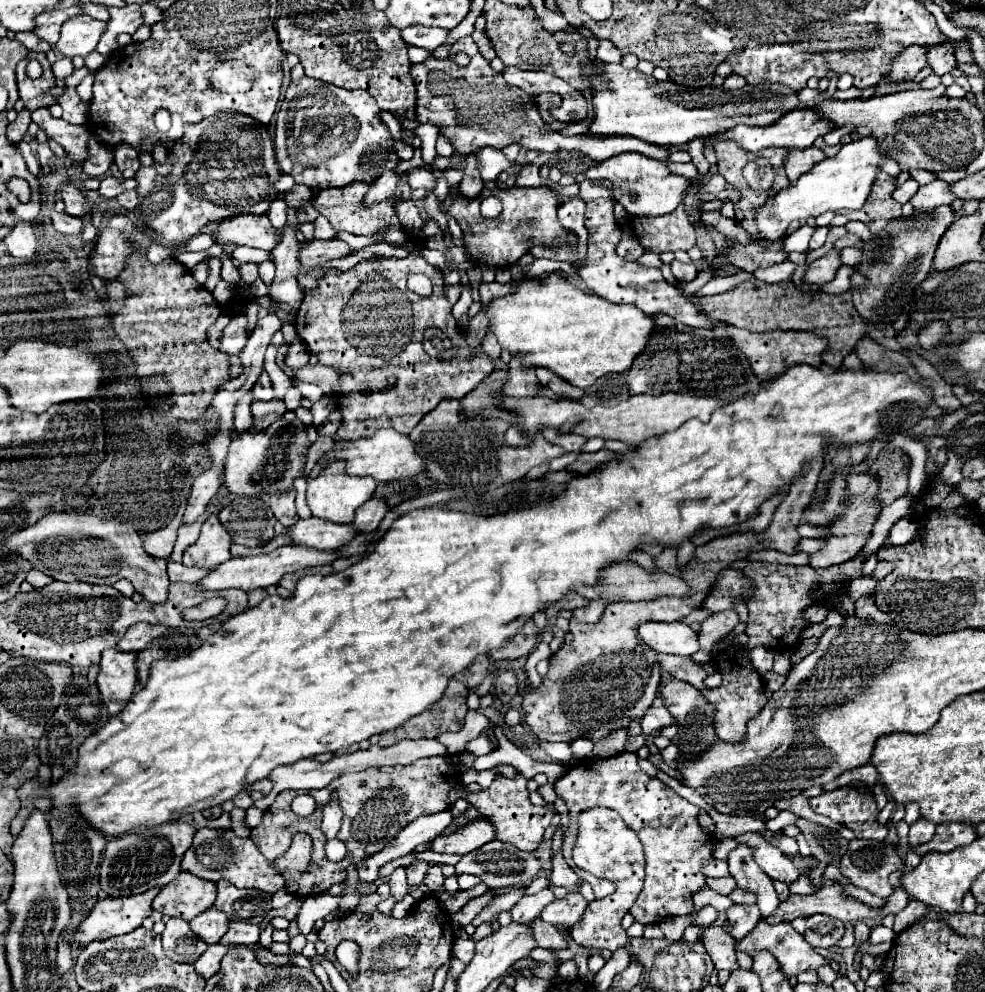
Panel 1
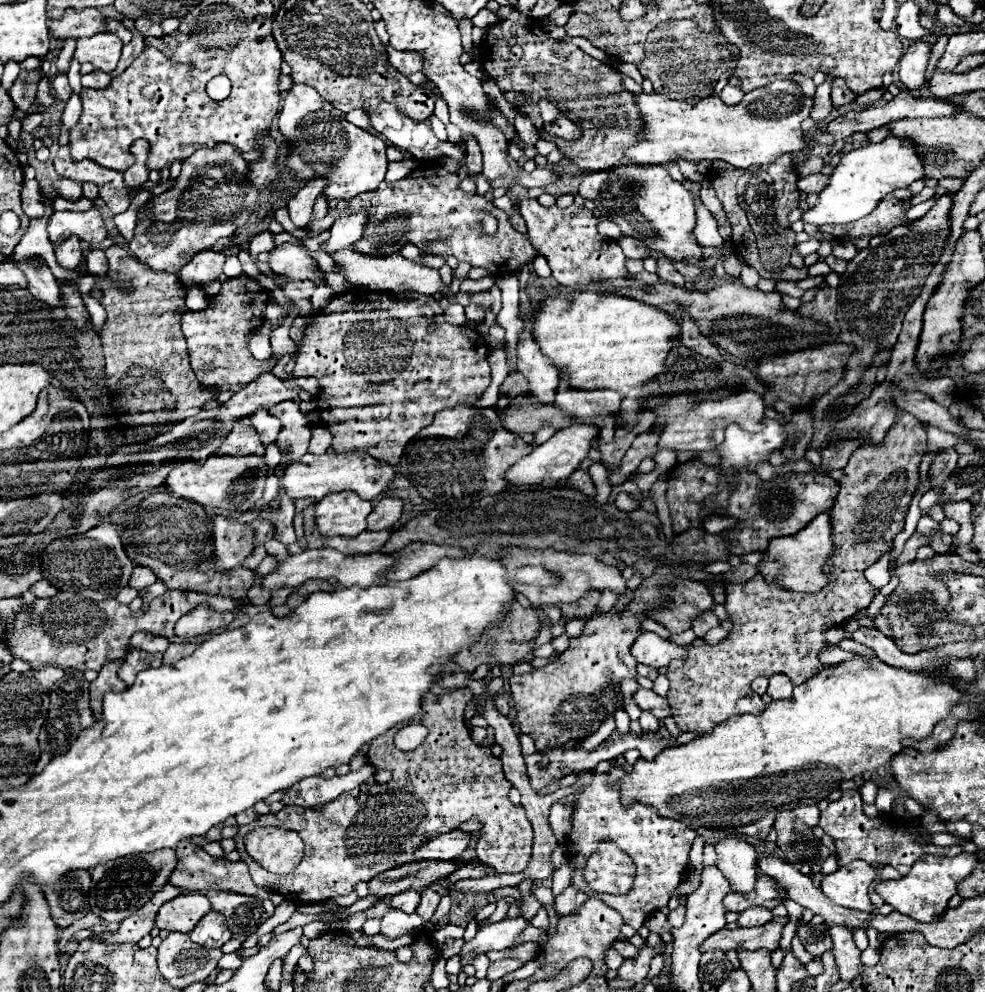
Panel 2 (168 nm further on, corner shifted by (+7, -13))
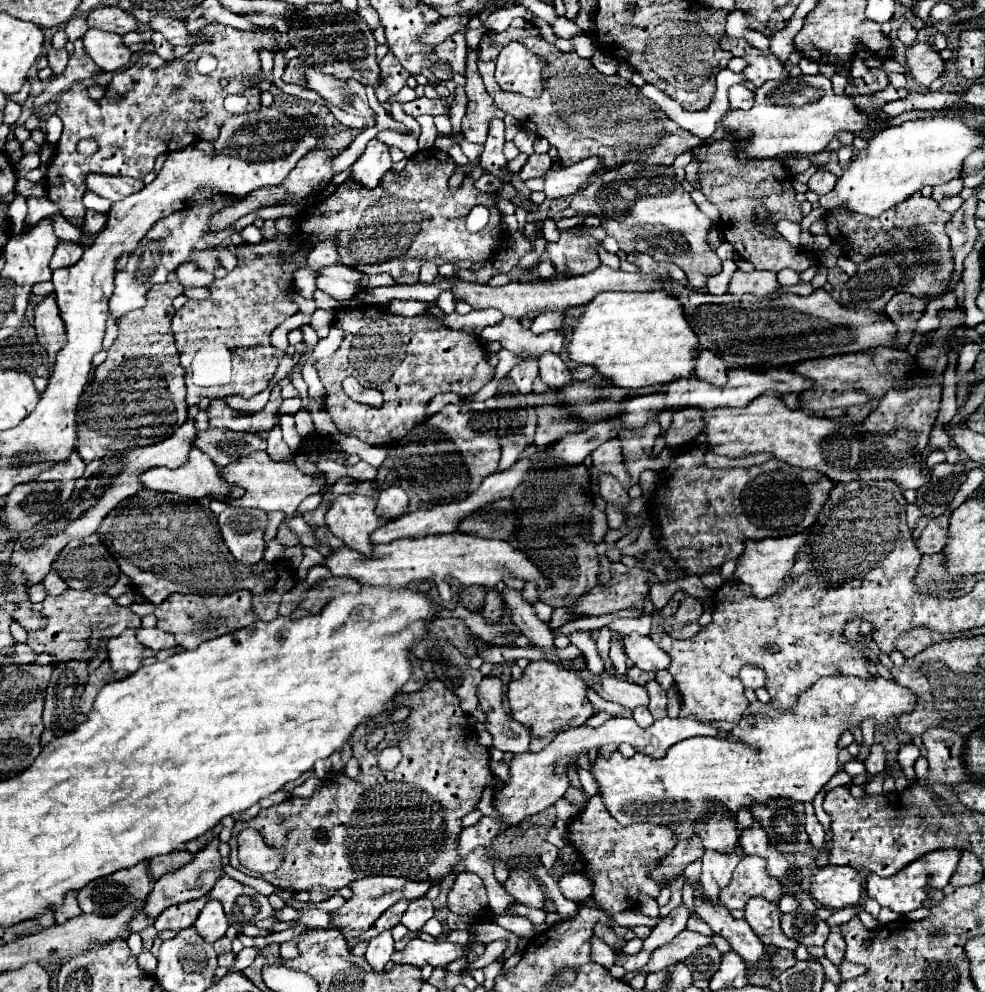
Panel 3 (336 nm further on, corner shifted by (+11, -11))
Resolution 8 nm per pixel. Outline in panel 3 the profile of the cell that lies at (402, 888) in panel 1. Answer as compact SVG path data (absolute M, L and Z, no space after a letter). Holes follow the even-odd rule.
M383 930L379 936L375 936L371 942L369 942L369 948L365 952L365 958L367 962L375 968L375 970L383 970L385 964L389 962L391 954L395 952L395 940L391 936L391 930Z

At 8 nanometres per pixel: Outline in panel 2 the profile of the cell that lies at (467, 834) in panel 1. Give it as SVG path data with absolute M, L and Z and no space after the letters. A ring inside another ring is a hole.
M421 860L413 864L405 864L401 868L393 868L389 872L383 872L381 876L373 878L369 886L369 894L377 900L385 900L387 896L395 896L403 890L417 890L423 892L427 886L435 884L437 880L447 878L451 872L457 870L457 862L433 862L433 860Z

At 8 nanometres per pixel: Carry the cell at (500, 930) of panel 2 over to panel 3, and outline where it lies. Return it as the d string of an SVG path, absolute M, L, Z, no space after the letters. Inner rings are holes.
M421 938L409 940L409 944L401 952L393 952L391 960L395 964L413 964L423 968L425 964L431 964L433 968L441 966L445 968L449 962L465 958L469 954L471 946L461 946L449 940L439 942L425 942Z

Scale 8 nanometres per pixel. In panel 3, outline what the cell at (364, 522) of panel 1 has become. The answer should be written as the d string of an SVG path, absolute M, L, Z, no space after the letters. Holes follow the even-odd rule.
M389 486L379 494L375 508L377 516L393 520L397 516L403 516L405 512L407 512L407 494L399 486Z

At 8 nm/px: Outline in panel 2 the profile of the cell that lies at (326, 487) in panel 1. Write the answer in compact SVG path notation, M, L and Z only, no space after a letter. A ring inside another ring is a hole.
M353 492L329 494L315 506L317 526L323 536L345 536L355 538L367 528L367 516L373 504L361 500Z

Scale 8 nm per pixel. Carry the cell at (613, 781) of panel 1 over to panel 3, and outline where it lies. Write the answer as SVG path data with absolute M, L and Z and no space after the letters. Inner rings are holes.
M595 794L589 798L587 806L575 816L573 822L567 824L567 840L575 846L575 850L579 852L579 856L585 862L585 874L591 878L593 882L593 900L607 912L625 912L629 908L635 908L635 902L639 898L639 894L647 894L651 898L657 898L663 882L657 882L651 872L657 868L657 864L661 862L661 858L665 858L673 846L677 844L677 834L669 828L669 826L661 826L661 824L633 824L633 826L621 826L611 814L609 810L605 810L605 804L601 802L601 794Z

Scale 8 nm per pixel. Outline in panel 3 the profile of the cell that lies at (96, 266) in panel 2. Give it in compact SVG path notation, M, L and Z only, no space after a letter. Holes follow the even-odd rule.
M110 312L108 313L108 318L106 321L106 331L103 338L102 348L106 351L112 346L115 338L118 335L118 326Z

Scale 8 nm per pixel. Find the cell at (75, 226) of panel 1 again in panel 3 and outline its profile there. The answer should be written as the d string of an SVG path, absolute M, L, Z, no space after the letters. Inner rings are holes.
M59 242L57 250L51 258L51 270L65 268L73 262L77 262L83 256L83 246L79 242Z

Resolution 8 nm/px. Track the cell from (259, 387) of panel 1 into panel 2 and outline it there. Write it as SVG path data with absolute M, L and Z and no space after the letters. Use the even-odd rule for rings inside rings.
M257 410L249 420L253 422L253 426L255 426L255 430L259 432L259 438L261 438L261 442L263 442L265 446L273 444L273 442L277 440L277 434L279 434L281 428L283 428L281 420L279 420L279 418L273 418L267 410Z

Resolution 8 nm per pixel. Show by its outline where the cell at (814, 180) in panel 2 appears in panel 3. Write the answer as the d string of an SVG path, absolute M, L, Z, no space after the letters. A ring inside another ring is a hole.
M817 170L817 172L811 176L811 180L807 182L807 186L809 186L809 190L813 190L817 196L823 196L823 194L827 194L829 190L833 190L835 182L837 182L837 178L835 178L831 172L827 172L827 170Z

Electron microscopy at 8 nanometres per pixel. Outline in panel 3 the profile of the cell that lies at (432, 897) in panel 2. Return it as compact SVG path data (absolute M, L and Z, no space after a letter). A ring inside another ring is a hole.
M417 898L417 902L409 902L407 912L401 918L401 924L407 926L409 930L421 930L425 926L425 922L429 918L433 918L435 908L433 908L433 900L425 898Z

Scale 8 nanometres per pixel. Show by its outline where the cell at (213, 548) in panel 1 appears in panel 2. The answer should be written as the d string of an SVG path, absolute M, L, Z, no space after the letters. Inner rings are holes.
M217 516L213 520L213 540L215 540L215 558L219 570L229 570L241 566L241 562L253 554L255 532L249 524L237 520L227 520Z

